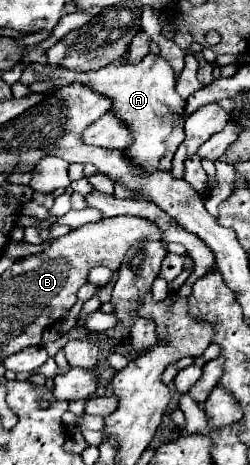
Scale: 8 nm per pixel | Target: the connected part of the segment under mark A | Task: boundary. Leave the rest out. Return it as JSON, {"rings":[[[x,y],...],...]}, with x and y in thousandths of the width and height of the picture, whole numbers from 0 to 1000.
{"rings":[[[596,112],[572,120],[556,133],[492,129],[492,133],[444,133],[436,142],[380,151],[380,155],[292,155],[268,146],[204,151],[196,142],[172,142],[156,135],[128,138],[124,144],[148,159],[148,174],[184,174],[192,170],[220,176],[220,185],[268,185],[292,176],[324,176],[372,194],[388,194],[412,206],[436,206],[452,215],[444,237],[476,258],[492,258],[524,288],[532,288],[532,310],[500,323],[500,331],[548,348],[564,361],[588,370],[620,366],[676,366],[692,331],[708,314],[732,305],[732,271],[700,271],[692,258],[708,245],[732,241],[740,215],[700,198],[700,151],[684,138],[644,120]]]}

